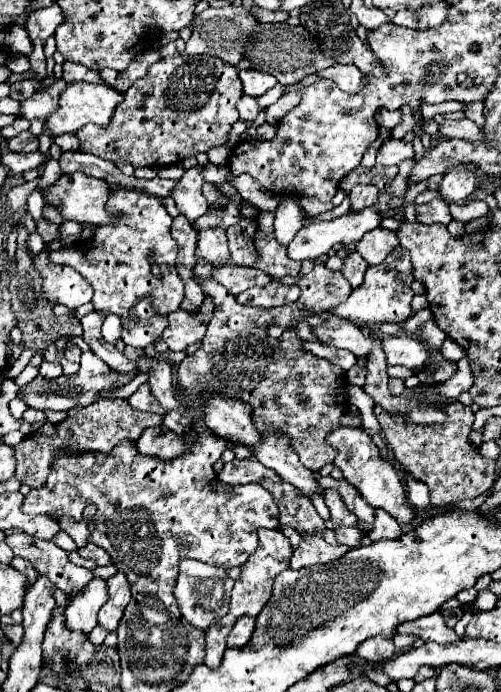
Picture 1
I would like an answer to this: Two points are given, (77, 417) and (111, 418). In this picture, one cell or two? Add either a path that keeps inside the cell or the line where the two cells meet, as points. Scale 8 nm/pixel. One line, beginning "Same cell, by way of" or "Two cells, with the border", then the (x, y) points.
Same cell, by way of (101, 416)

